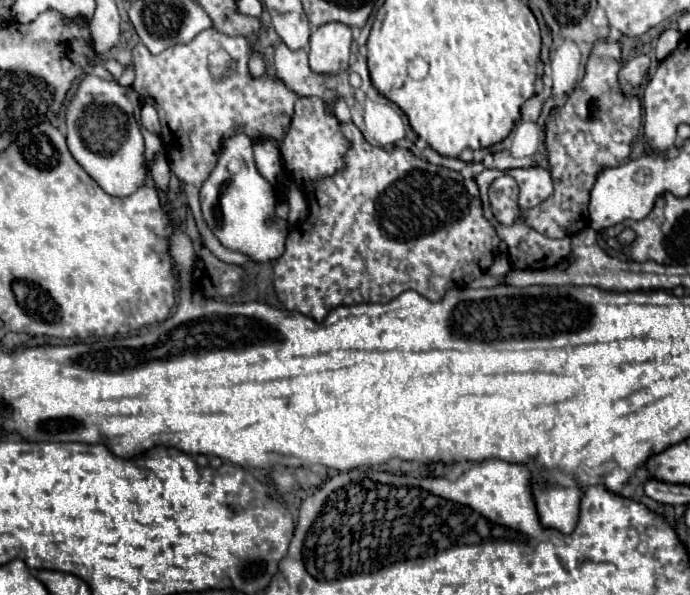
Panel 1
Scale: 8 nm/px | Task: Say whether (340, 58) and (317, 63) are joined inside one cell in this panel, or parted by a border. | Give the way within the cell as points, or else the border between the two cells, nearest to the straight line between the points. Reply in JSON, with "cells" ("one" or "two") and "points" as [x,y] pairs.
{"cells":"one","points":[[330,60]]}

